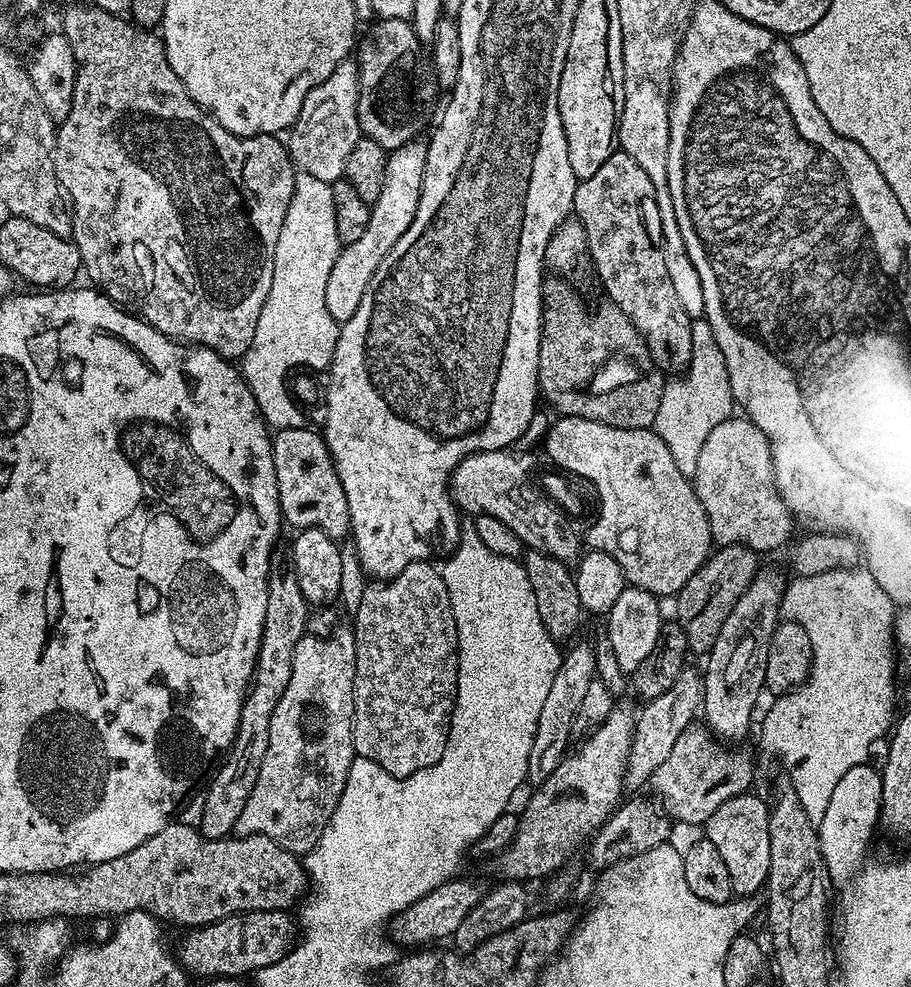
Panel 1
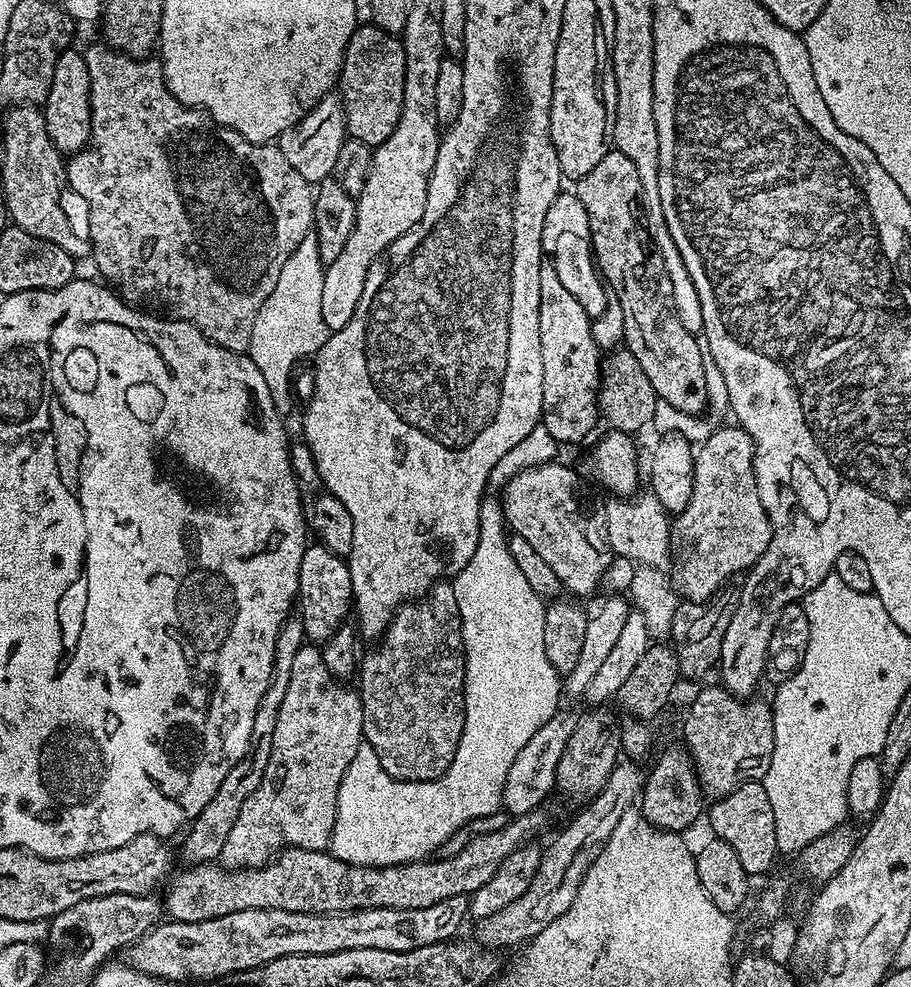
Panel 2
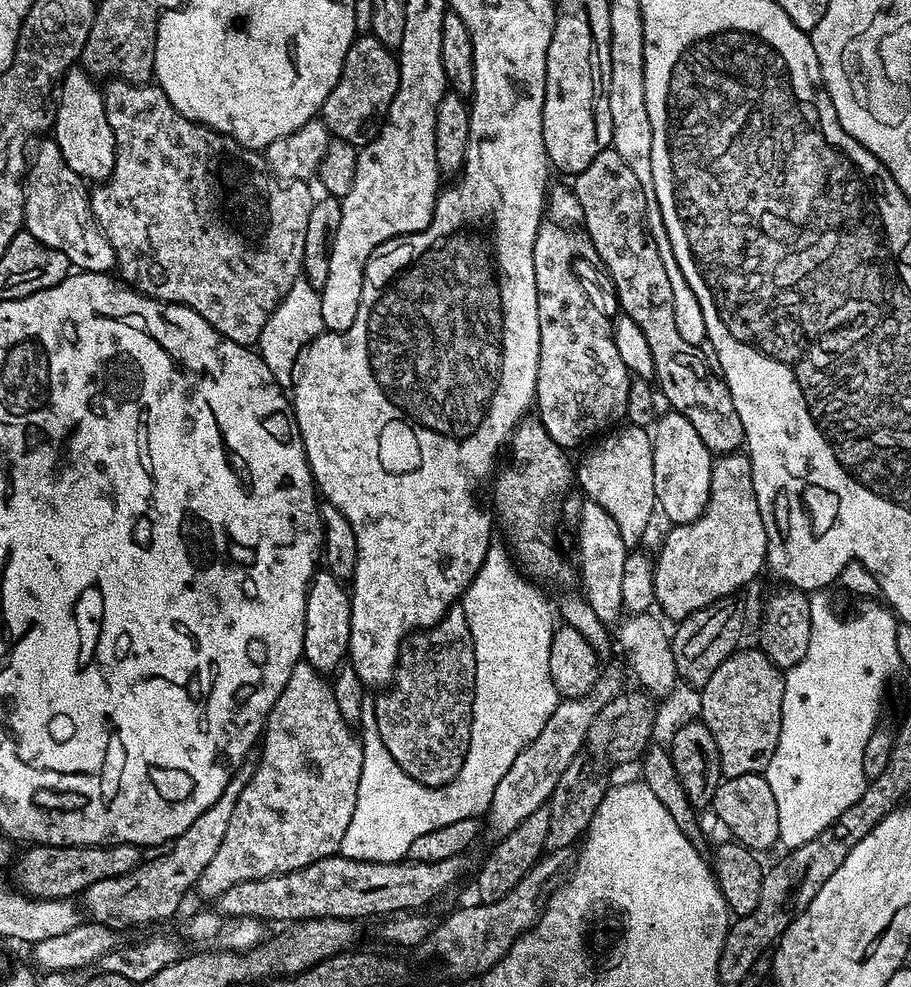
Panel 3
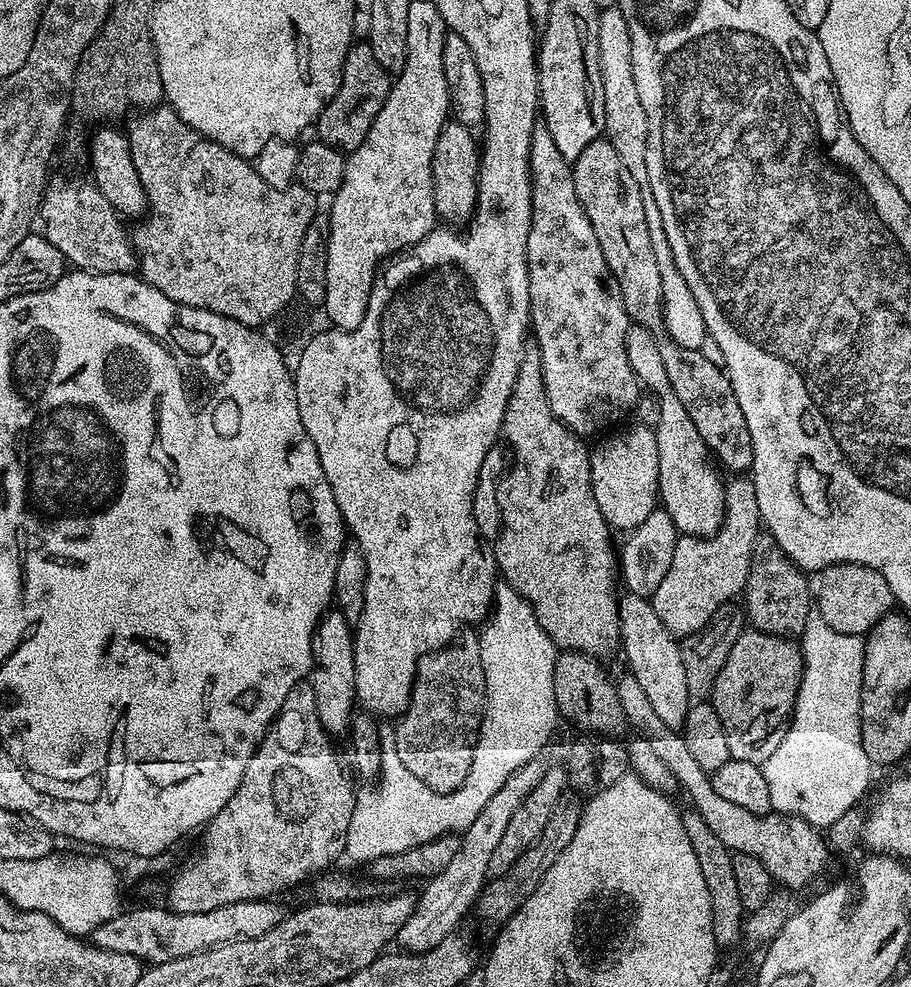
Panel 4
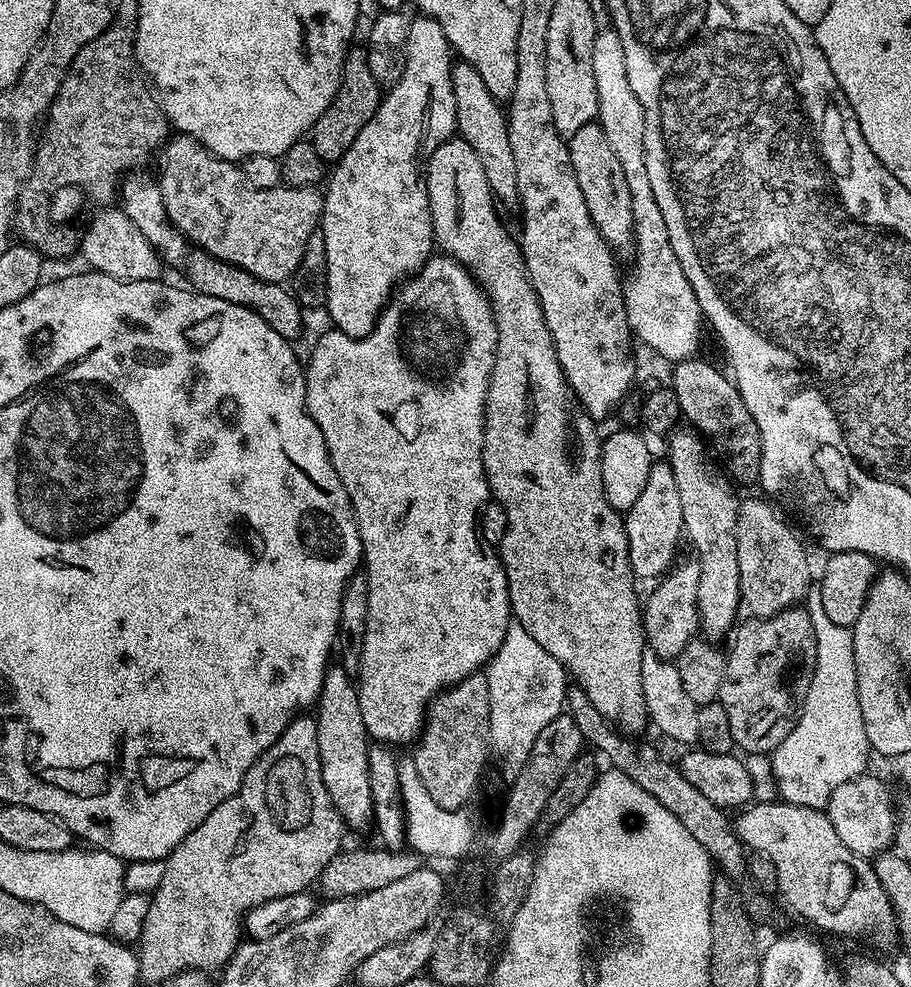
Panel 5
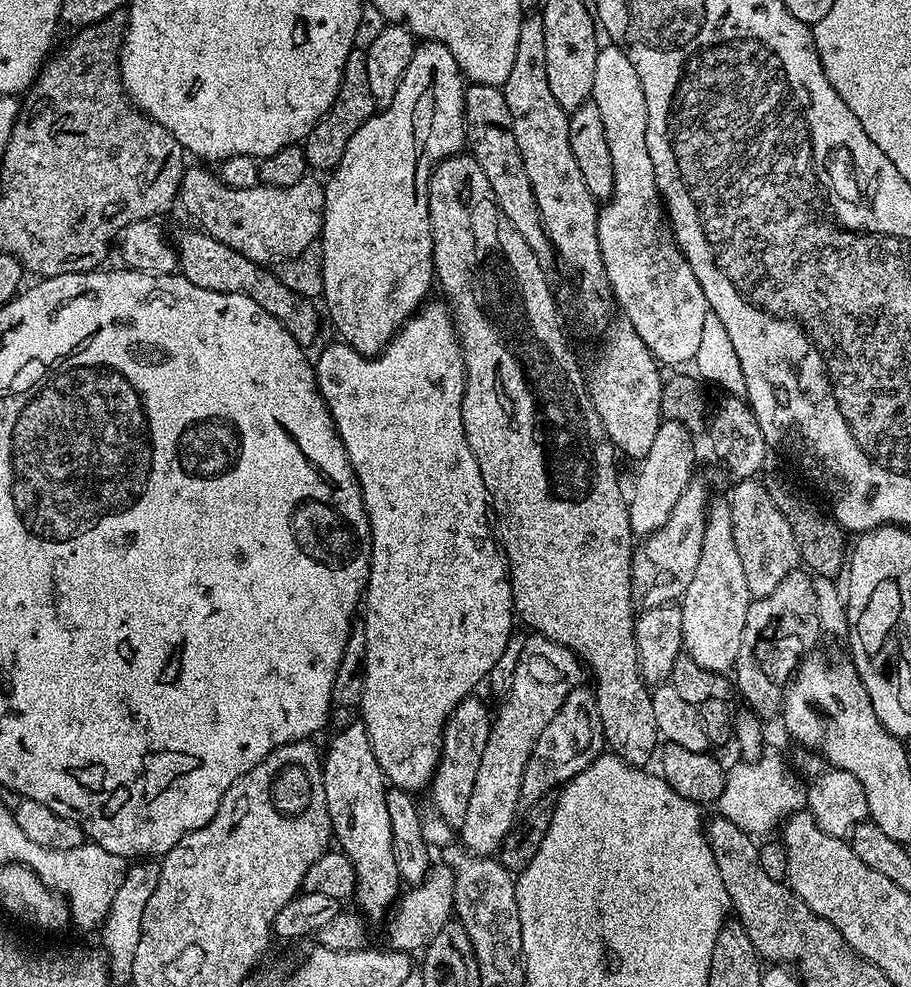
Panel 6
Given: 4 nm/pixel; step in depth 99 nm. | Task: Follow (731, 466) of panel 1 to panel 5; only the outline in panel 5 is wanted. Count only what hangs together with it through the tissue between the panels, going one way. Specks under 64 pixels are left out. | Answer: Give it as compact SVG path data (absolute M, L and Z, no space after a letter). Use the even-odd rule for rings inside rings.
M689 558L685 564L679 565L677 563L655 585L657 588L649 594L648 600L646 596L643 601L644 638L647 647L655 656L660 656L664 660L675 661L676 657L682 654L686 645L697 635L700 627L700 615L698 614L699 574L700 565L695 559Z

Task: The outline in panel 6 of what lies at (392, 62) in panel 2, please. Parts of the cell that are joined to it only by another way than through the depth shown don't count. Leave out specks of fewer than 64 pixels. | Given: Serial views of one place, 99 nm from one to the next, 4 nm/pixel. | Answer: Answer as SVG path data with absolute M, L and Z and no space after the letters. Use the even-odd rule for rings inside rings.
M353 47L351 54L346 58L346 66L342 70L342 82L338 86L338 94L334 98L334 102L330 106L330 110L326 110L326 114L322 114L322 118L314 126L314 130L310 130L310 134L302 141L302 147L306 154L306 162L309 169L316 168L323 174L331 173L342 162L342 154L346 154L346 142L350 142L350 138L354 138L354 134L358 130L358 126L362 126L369 118L376 115L378 111L378 102L374 98L374 94L370 94L370 78L366 74L366 51L363 48Z

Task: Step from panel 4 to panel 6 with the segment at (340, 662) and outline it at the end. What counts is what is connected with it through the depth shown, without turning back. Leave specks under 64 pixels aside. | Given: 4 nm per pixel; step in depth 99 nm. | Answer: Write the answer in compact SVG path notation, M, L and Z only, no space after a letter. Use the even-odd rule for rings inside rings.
M355 723L348 724L333 734L332 741L328 744L328 753L325 751L322 756L322 782L326 790L326 806L335 843L354 866L354 901L361 909L356 908L368 920L383 921L401 895L402 881L394 862L390 814L386 811L386 777L378 766L378 758L374 758L374 750L363 723Z

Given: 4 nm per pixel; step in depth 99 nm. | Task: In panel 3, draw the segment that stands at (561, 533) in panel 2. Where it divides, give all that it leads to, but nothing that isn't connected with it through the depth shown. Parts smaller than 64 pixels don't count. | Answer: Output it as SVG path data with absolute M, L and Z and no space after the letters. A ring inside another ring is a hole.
M585 499L576 520L576 568L580 571L582 595L594 608L594 613L605 622L612 622L622 612L622 574L630 548L620 537L618 525L594 501Z

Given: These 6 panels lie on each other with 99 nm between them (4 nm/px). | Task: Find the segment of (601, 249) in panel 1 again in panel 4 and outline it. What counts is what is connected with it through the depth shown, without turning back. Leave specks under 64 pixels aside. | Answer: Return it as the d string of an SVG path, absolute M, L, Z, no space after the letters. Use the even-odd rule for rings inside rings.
M606 138L590 142L590 146L586 146L586 150L582 150L582 154L578 154L578 158L572 164L572 177L574 178L574 190L578 190L578 202L582 202L582 210L586 210L586 218L590 218L590 226L594 226L594 234L598 237L598 246L602 246L602 258L606 258L606 266L612 275L615 291L618 293L620 301L624 303L629 321L632 324L641 324L643 328L663 329L664 303L660 301L662 298L662 276L658 270L658 262L654 258L654 246L650 246L650 230L646 222L646 209L642 207L642 194L638 190L638 182L634 182L630 170L626 170L626 166L622 166L622 158L618 158L618 150L614 150L614 146ZM661 339L660 349L662 362L666 365L666 378L670 378L674 394L678 394L682 406L686 406L715 463L721 469L729 468L732 474L747 473L754 462L754 446L750 442L750 426L746 426L742 406L738 406L738 398L734 398L734 390L728 381L727 372L715 359L707 360L703 351L683 348L673 340Z

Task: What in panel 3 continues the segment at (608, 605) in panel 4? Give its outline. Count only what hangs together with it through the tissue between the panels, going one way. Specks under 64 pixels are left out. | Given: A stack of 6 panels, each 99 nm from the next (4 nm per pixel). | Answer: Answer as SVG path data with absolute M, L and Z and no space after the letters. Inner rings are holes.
M525 418L516 426L510 441L512 448L512 465L496 480L496 512L498 524L504 527L503 539L510 549L519 569L533 581L552 580L564 568L564 560L556 549L556 536L552 527L556 524L556 503L568 492L568 487L574 484L574 464L568 461L569 453L546 434L539 418Z

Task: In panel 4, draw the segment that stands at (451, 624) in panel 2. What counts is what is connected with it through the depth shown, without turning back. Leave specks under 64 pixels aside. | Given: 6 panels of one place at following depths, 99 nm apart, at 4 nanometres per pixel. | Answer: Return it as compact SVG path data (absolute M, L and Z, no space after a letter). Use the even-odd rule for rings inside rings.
M464 630L457 635L452 643L444 648L439 648L433 652L427 652L420 657L416 663L416 677L412 683L412 693L410 694L410 702L408 708L401 712L395 721L396 730L396 749L398 750L398 758L402 758L402 762L406 766L406 770L410 770L414 774L414 778L422 778L422 782L426 782L426 786L430 786L430 790L434 790L438 794L450 794L454 790L458 790L458 786L462 786L462 782L466 782L466 774L470 774L470 762L474 762L474 750L476 749L476 740L480 737L480 723L484 721L484 703L486 702L486 674L484 673L484 663L482 662L482 654L480 653L480 641L477 633L472 630Z

